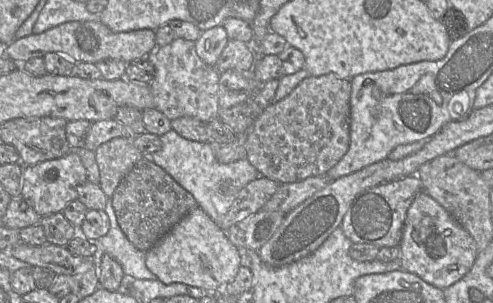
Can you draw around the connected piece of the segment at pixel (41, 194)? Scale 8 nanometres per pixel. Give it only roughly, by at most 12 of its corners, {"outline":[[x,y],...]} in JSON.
{"outline":[[76,150],[24,166],[21,197],[41,217],[62,212],[88,181]]}

